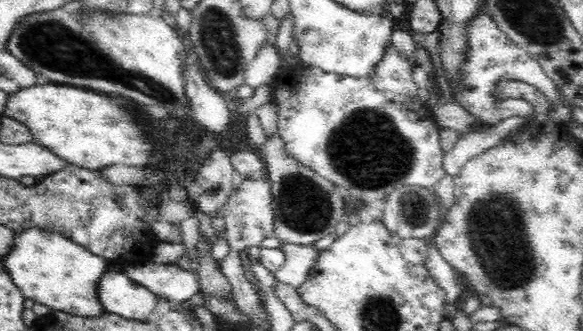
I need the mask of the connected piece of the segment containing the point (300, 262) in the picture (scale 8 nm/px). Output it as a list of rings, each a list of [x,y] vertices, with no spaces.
[[[283,244],[281,249],[285,254],[285,263],[273,272],[278,281],[298,288],[309,275],[318,260],[320,251],[312,245]]]

